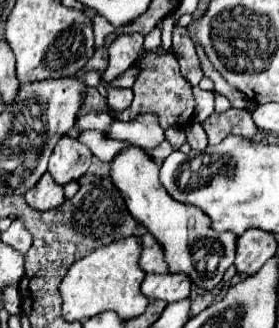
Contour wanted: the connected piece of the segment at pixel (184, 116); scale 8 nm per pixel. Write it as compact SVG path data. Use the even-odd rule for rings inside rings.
M146 51L143 58L137 61L134 66L139 70L139 74L133 91L137 93L137 97L141 97L141 101L133 101L131 107L121 111L117 117L123 121L133 121L135 117L139 117L143 113L153 113L159 117L159 125L163 129L169 129L173 125L177 125L177 127L189 125L193 119L195 101L193 101L191 85L181 77L180 66L175 55L173 53L157 55L154 52ZM153 73L157 77L151 77Z

